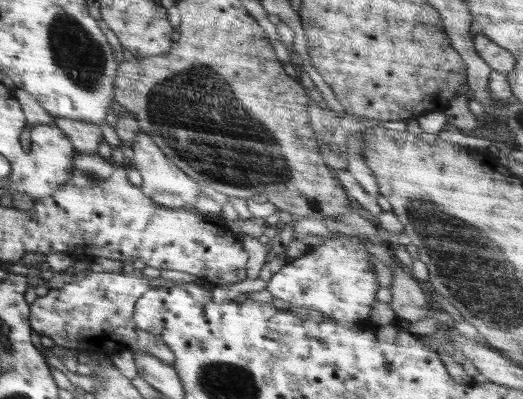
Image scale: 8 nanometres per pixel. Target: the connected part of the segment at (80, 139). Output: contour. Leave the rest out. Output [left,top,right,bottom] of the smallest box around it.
[55,118,104,152]

